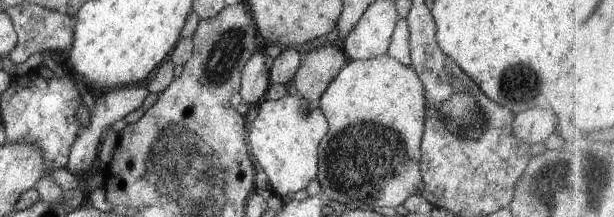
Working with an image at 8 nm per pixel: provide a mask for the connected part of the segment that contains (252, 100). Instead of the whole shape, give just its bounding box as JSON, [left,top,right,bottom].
[239,44,271,105]

